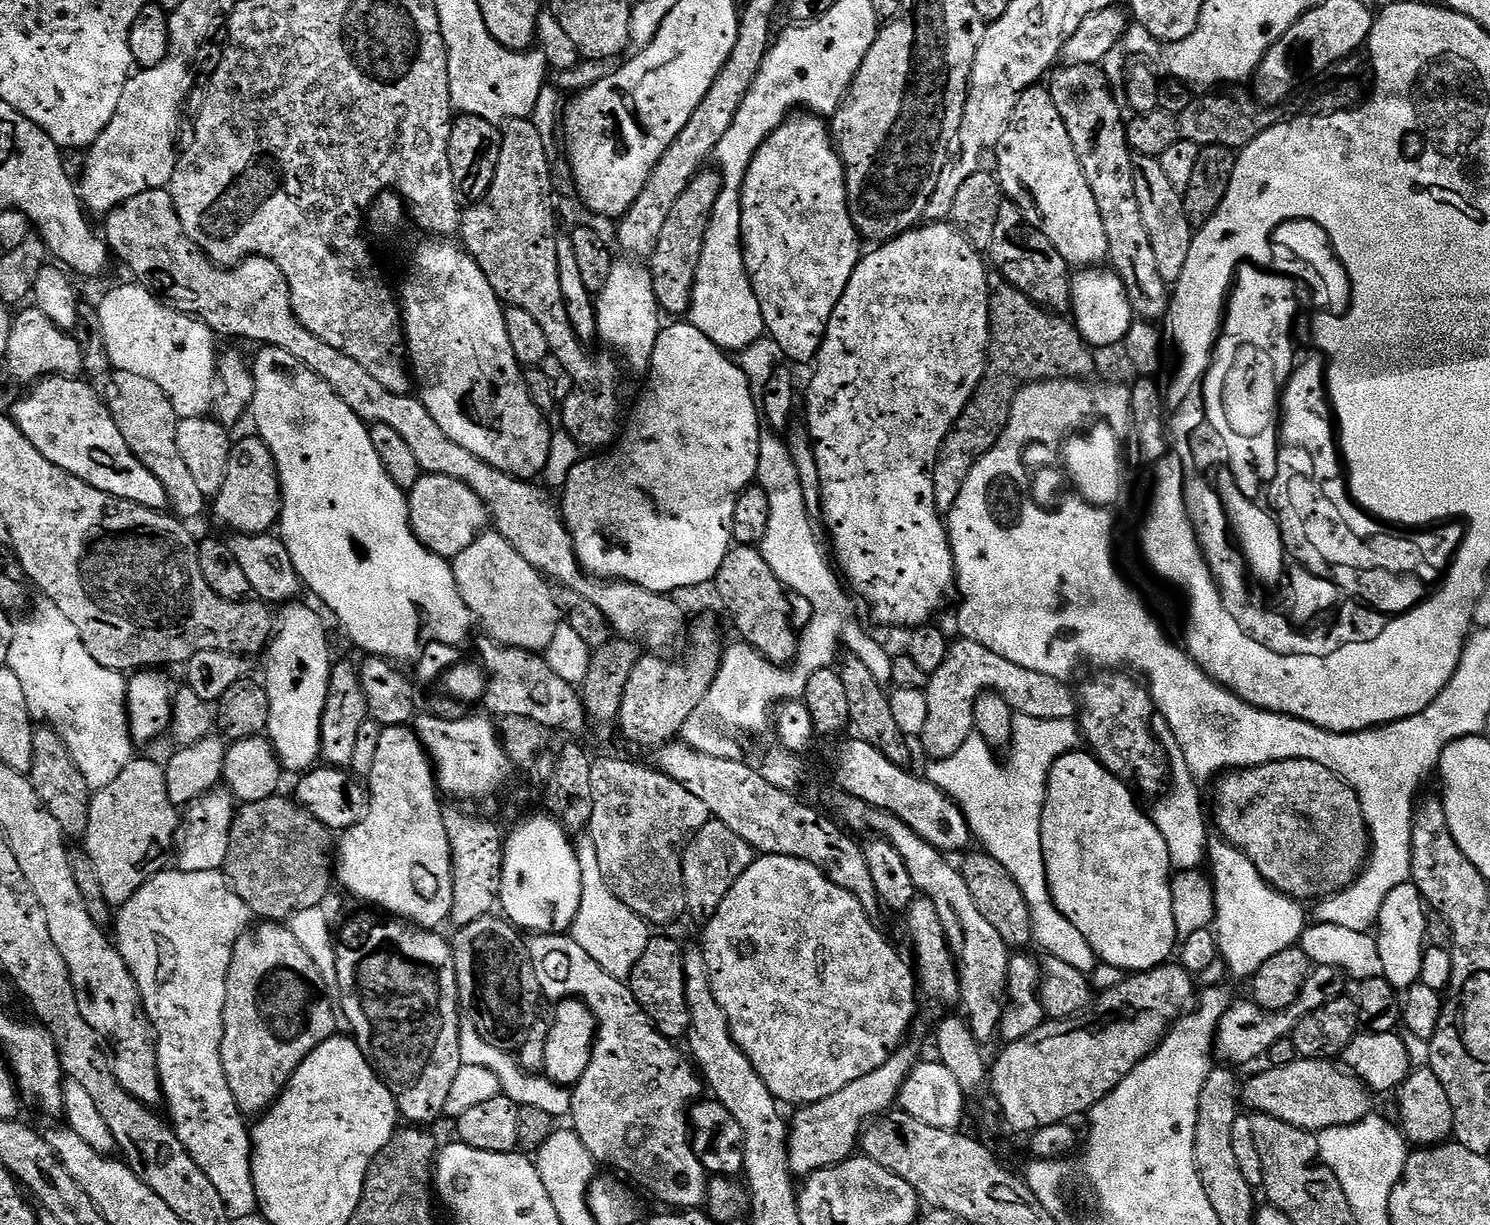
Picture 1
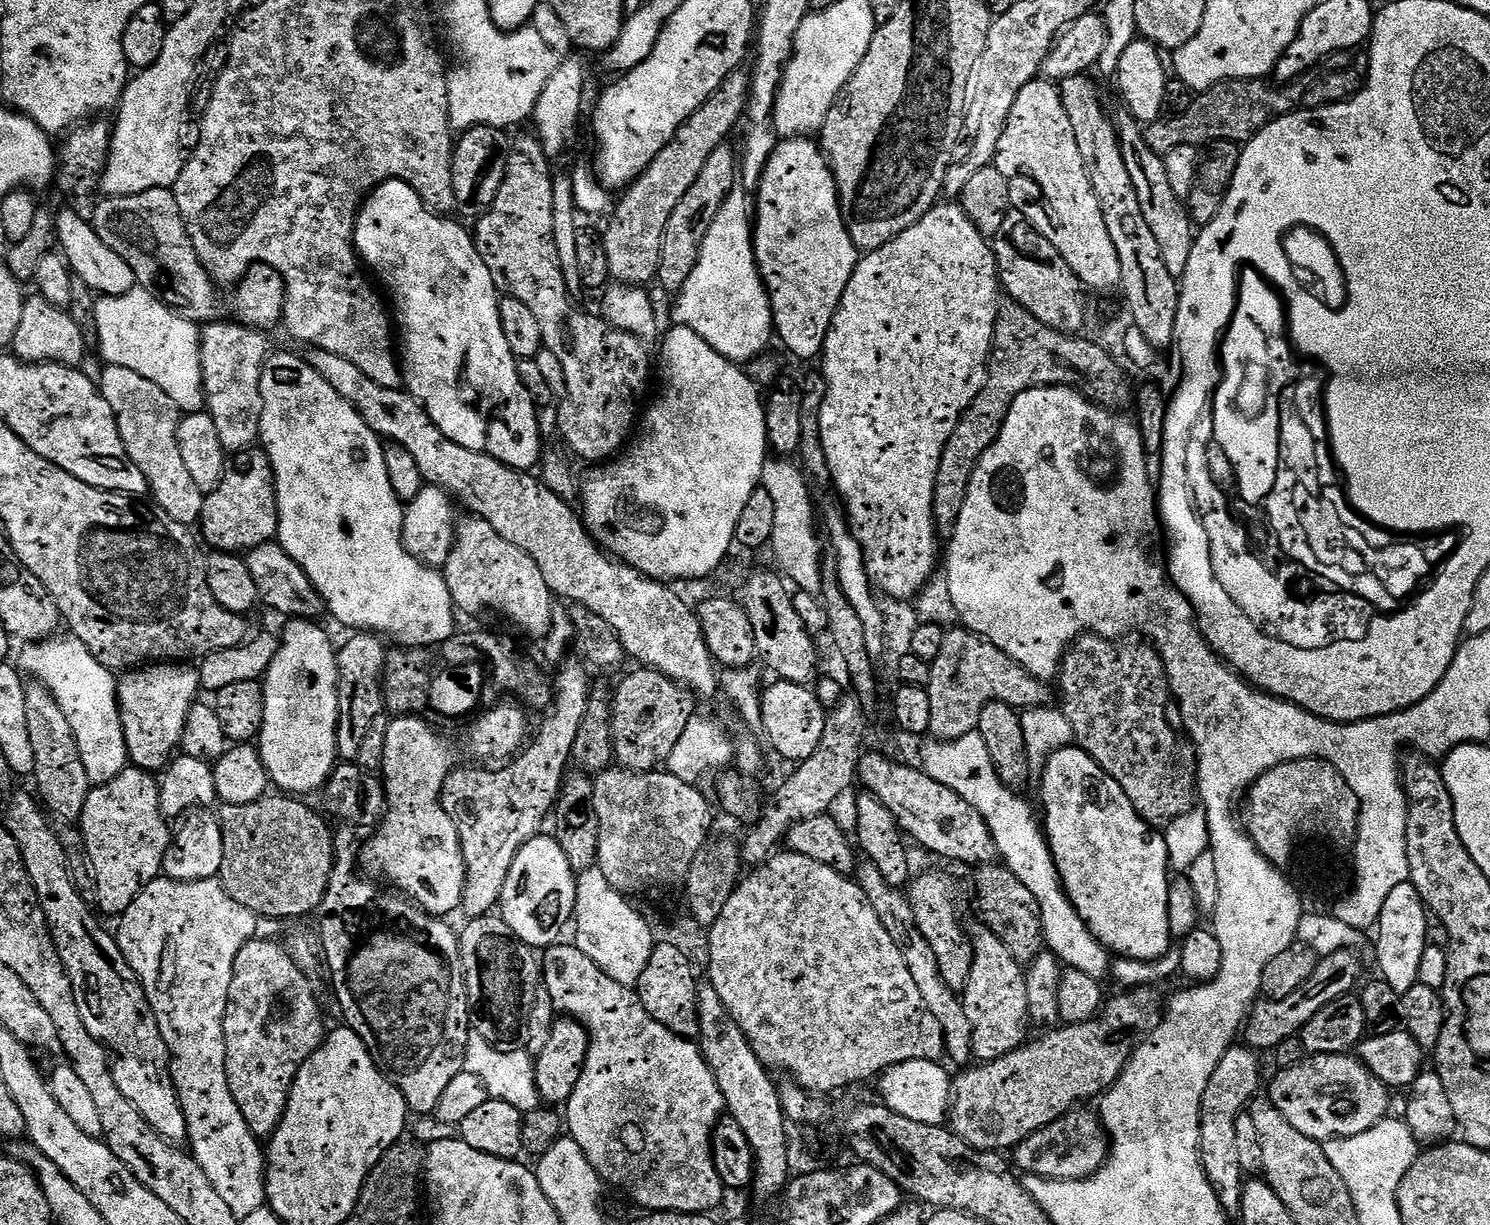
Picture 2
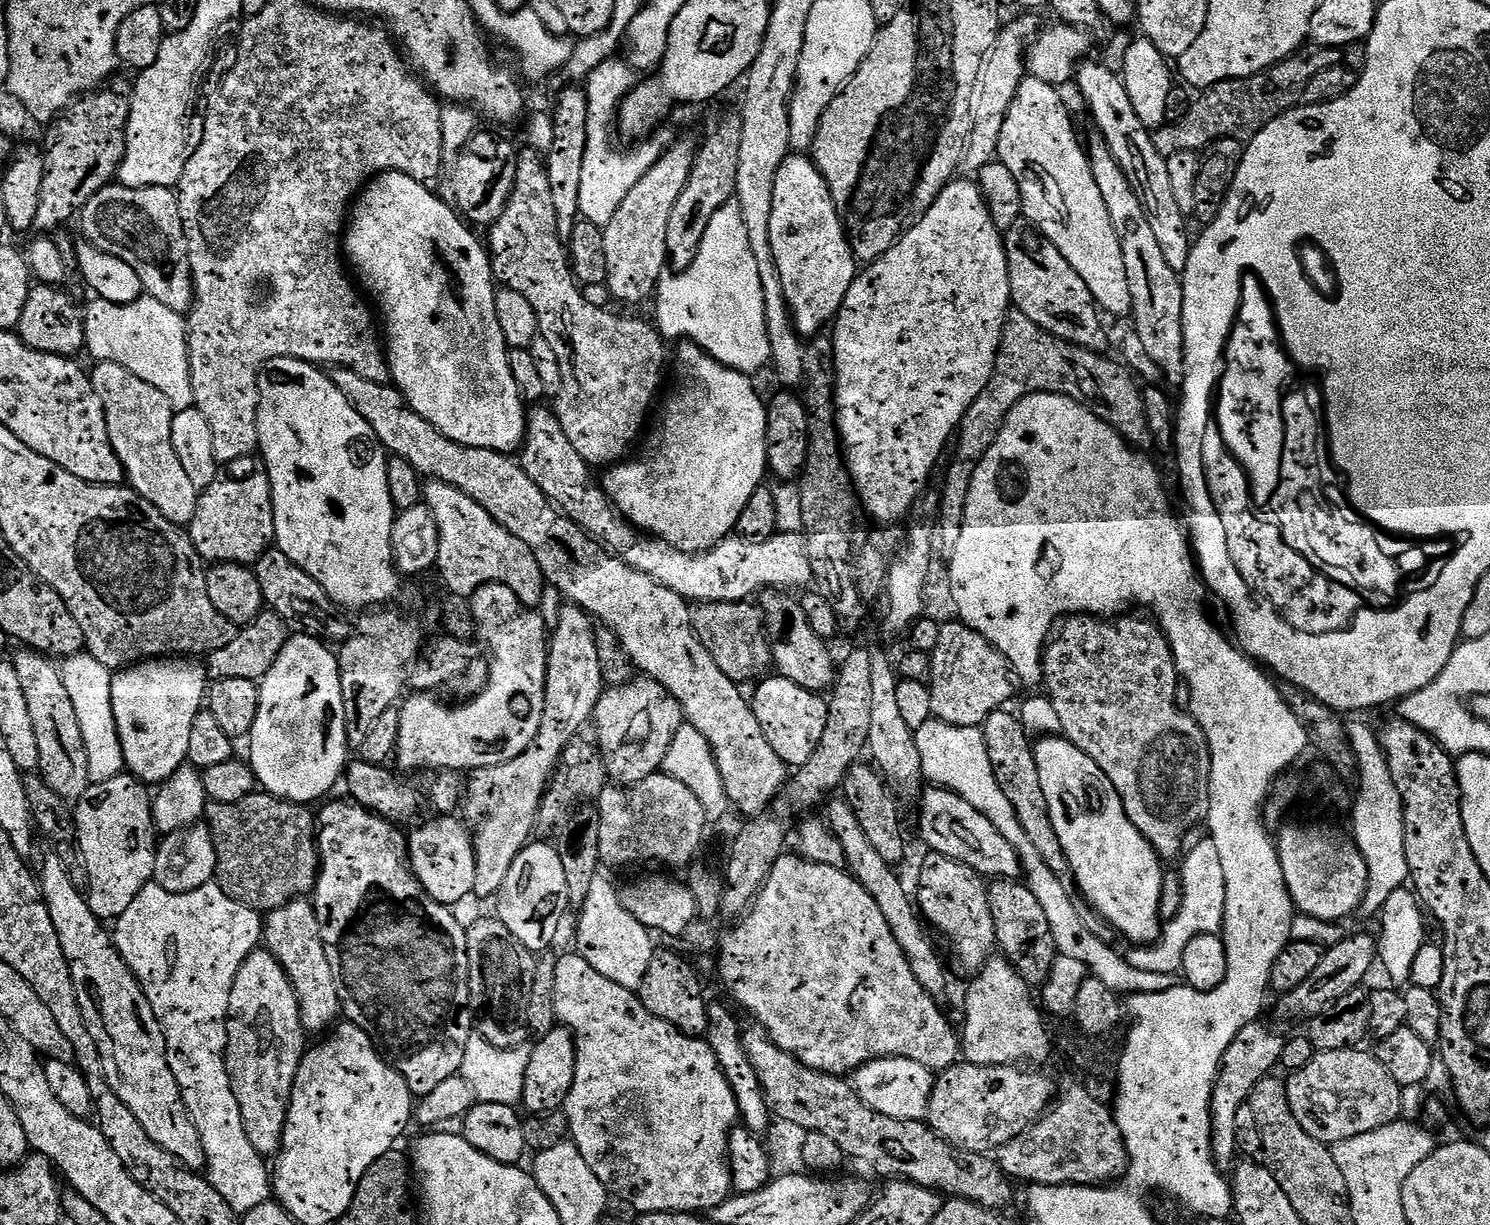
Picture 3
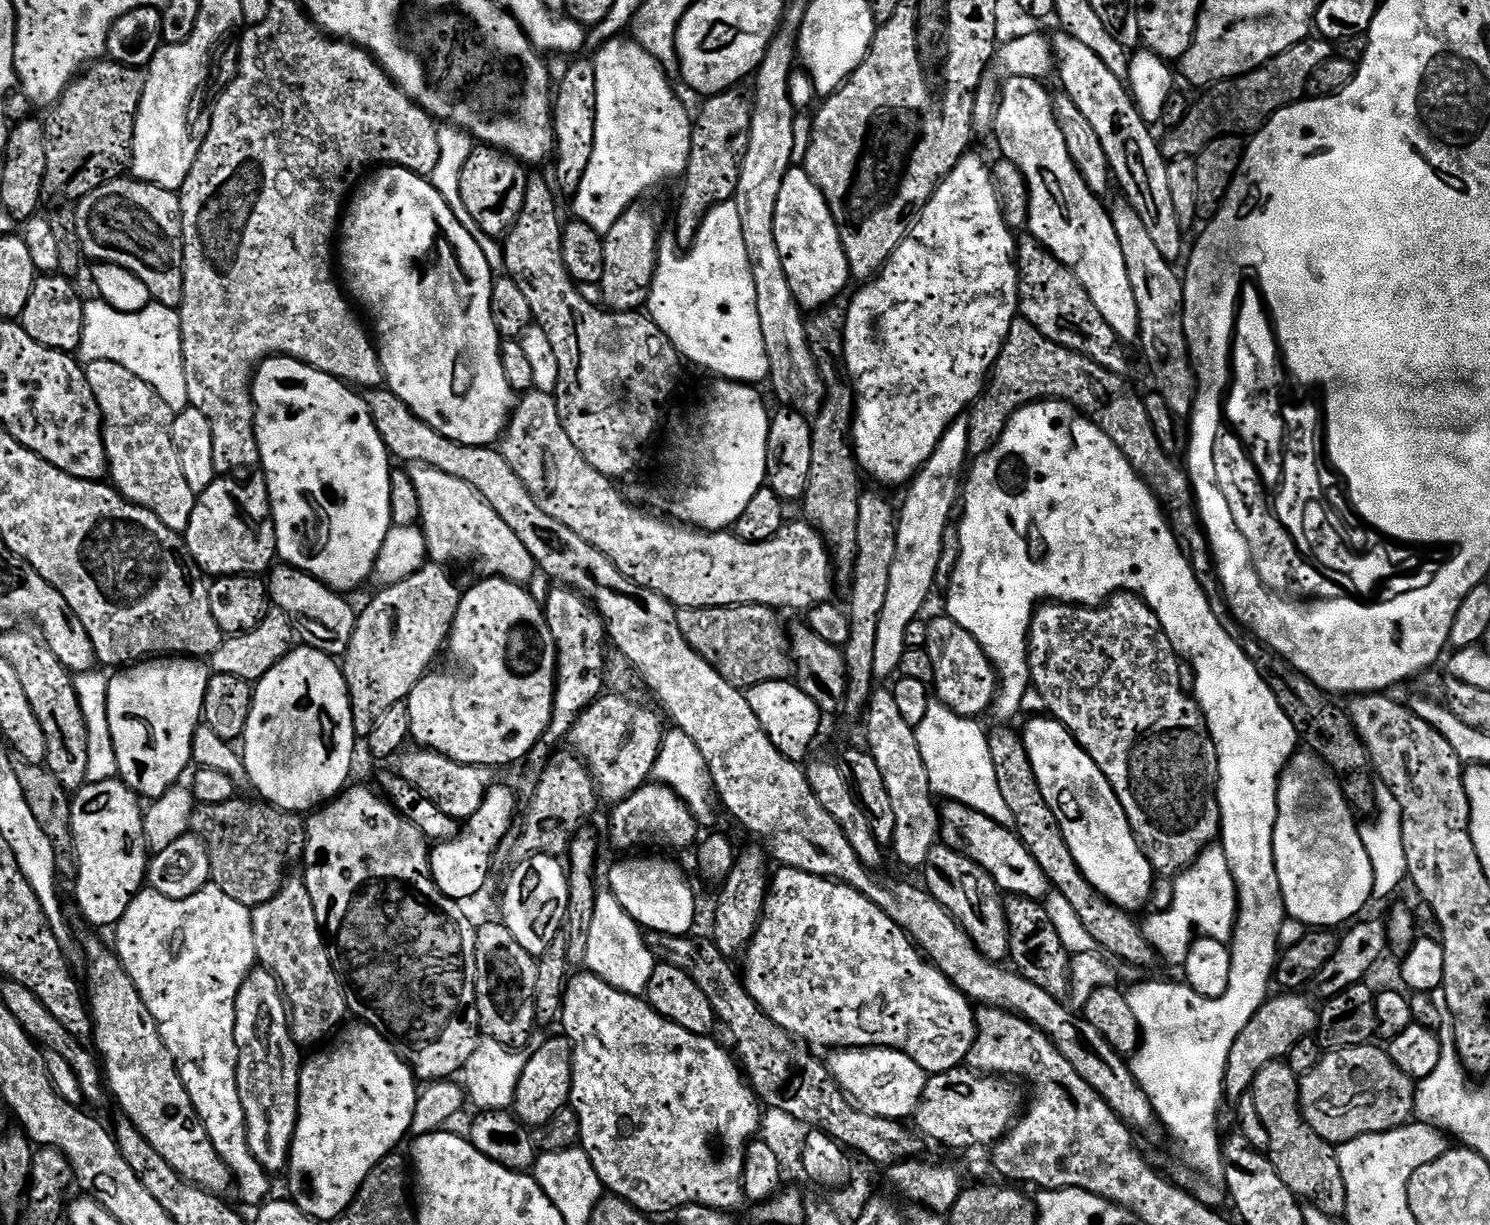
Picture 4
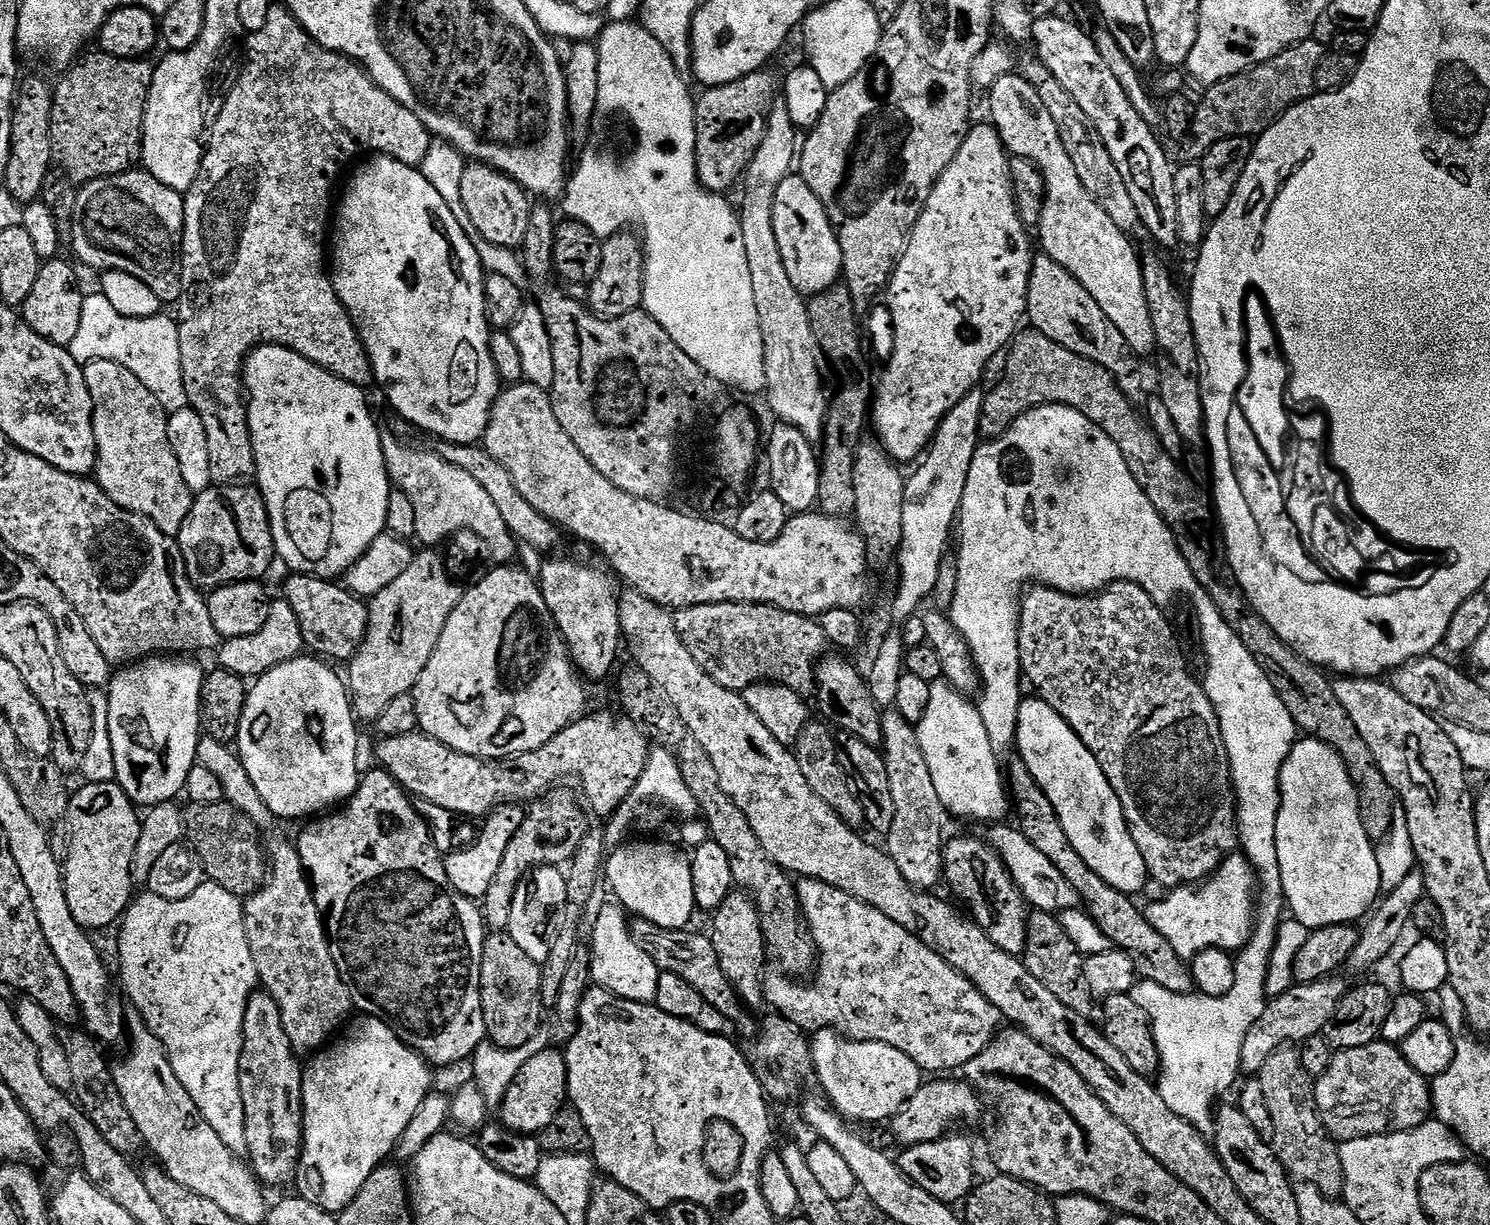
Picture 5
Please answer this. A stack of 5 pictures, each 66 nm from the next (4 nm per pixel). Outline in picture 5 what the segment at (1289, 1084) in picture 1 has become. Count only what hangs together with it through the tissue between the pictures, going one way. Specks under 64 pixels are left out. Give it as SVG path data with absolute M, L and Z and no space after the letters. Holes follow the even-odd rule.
M1383 1042L1358 1046L1345 1052L1337 1051L1332 1057L1330 1070L1326 1070L1326 1074L1315 1081L1314 1099L1317 1113L1322 1117L1328 1135L1337 1142L1414 1130L1426 1123L1433 1111L1429 1081L1418 1074L1410 1062L1406 1062L1397 1045Z

